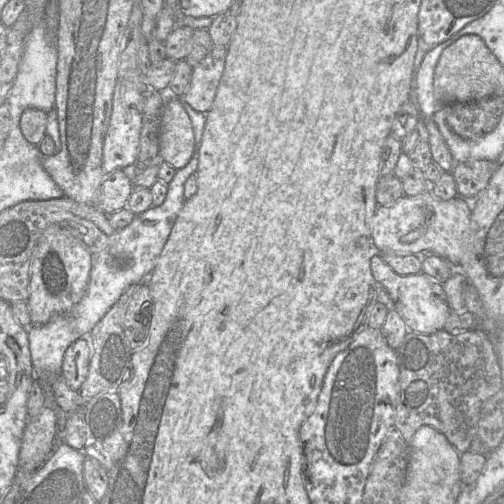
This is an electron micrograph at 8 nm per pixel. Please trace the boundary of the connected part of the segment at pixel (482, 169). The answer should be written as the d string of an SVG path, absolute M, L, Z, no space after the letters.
M481 159L455 163L450 173L455 180L458 196L475 198L488 185L497 167L497 161Z

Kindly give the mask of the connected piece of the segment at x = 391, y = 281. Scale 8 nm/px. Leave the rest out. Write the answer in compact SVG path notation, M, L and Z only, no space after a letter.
M378 254L371 258L370 266L375 281L387 291L395 304L395 310L410 332L430 334L444 329L451 308L443 286L439 282L422 272L399 275Z

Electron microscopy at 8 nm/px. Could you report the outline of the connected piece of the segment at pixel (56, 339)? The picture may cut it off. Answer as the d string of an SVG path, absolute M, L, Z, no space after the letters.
M195 145L195 151L190 162L180 170L176 170L175 176L168 184L166 198L160 206L151 206L145 212L136 215L133 221L125 228L116 230L109 240L106 248L93 254L93 264L90 272L90 280L87 291L83 298L67 313L54 317L44 325L31 325L28 327L29 348L31 353L33 372L35 378L39 381L45 396L45 407L52 409L57 417L57 443L63 442L63 429L66 425L66 413L58 407L53 392L52 383L59 375L62 375L62 362L67 348L82 337L88 337L95 325L104 317L109 309L120 299L127 288L133 284L144 282L153 271L160 254L168 240L172 228L184 206L184 184L185 175L190 175L198 169L199 149Z

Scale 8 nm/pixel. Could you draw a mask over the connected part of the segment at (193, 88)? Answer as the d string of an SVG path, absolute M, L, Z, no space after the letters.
M214 45L208 55L193 68L191 83L182 97L182 102L190 105L194 110L206 114L213 105L217 88L220 83L227 57L228 46Z

